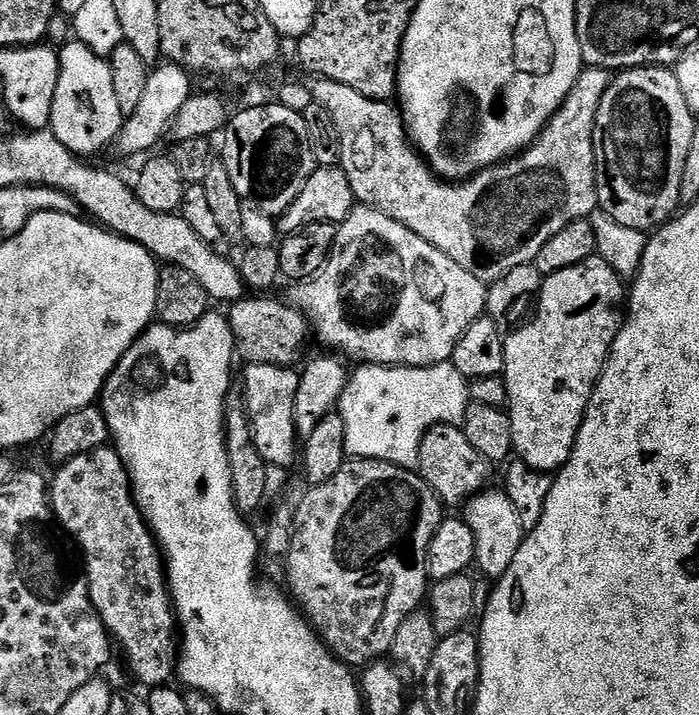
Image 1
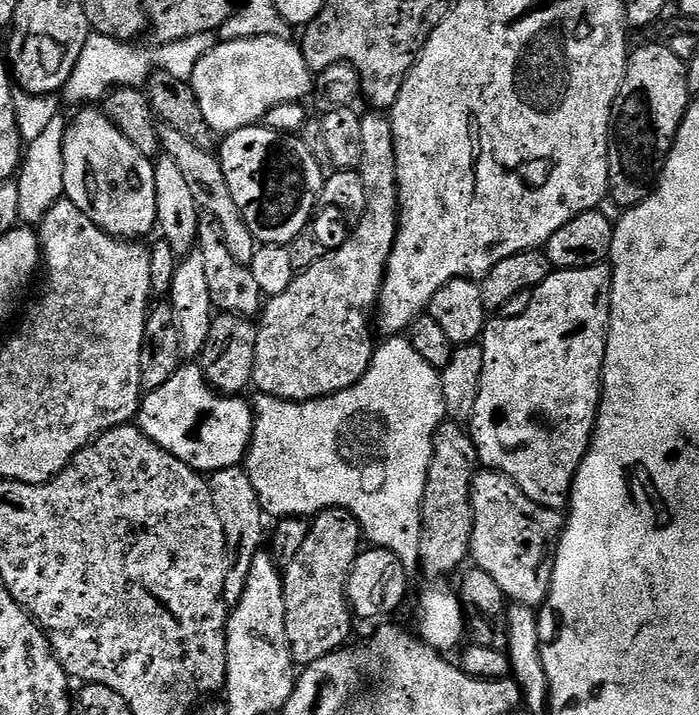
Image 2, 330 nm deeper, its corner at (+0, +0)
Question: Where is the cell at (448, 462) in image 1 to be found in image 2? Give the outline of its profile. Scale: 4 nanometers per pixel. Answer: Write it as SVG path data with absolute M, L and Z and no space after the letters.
M495 470L477 471L476 476L472 479L472 509L474 510L474 534L472 535L470 556L475 567L486 570L486 574L490 574L490 578L494 578L494 582L498 582L498 590L502 590L504 597L512 604L525 604L531 608L539 609L544 599L548 597L549 588L552 587L552 571L556 565L556 549L564 530L565 517L555 508L543 508L541 504L536 504L530 498L526 498L526 494L522 494L522 490L509 476Z

